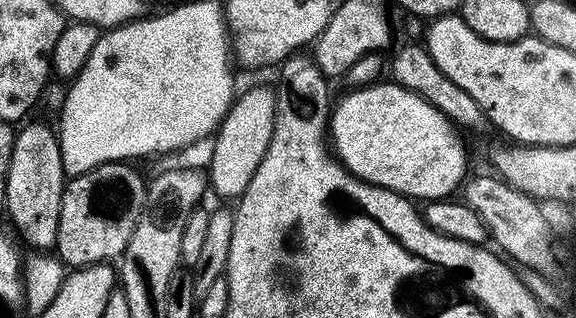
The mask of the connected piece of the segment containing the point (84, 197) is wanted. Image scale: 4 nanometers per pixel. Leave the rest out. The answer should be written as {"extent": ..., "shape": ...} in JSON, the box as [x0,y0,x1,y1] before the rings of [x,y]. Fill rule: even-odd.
{"extent":[54,161,146,269],"shape":[[[124,161],[103,163],[84,175],[67,180],[60,206],[58,237],[54,248],[61,263],[72,269],[93,267],[95,263],[108,263],[116,258],[119,260],[127,252],[128,242],[134,233],[136,222],[140,219],[140,209],[144,206],[146,198],[146,179],[143,179],[132,167],[135,166]]]}

